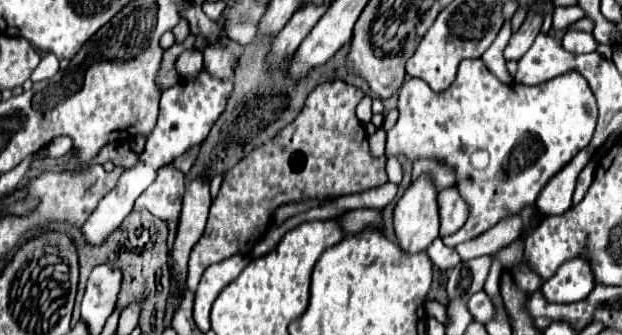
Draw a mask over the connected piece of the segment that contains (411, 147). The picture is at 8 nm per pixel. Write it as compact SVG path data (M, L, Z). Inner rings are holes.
M466 59L458 67L456 81L442 93L434 93L422 79L408 79L398 95L400 117L388 131L386 157L404 155L410 161L420 157L436 157L456 169L456 187L470 205L470 217L460 231L442 239L448 247L456 247L462 241L482 235L502 219L516 215L524 207L532 205L542 187L554 177L566 163L570 163L578 151L588 147L596 129L598 107L588 83L578 73L566 73L546 83L528 87L518 83L500 83L480 59Z

